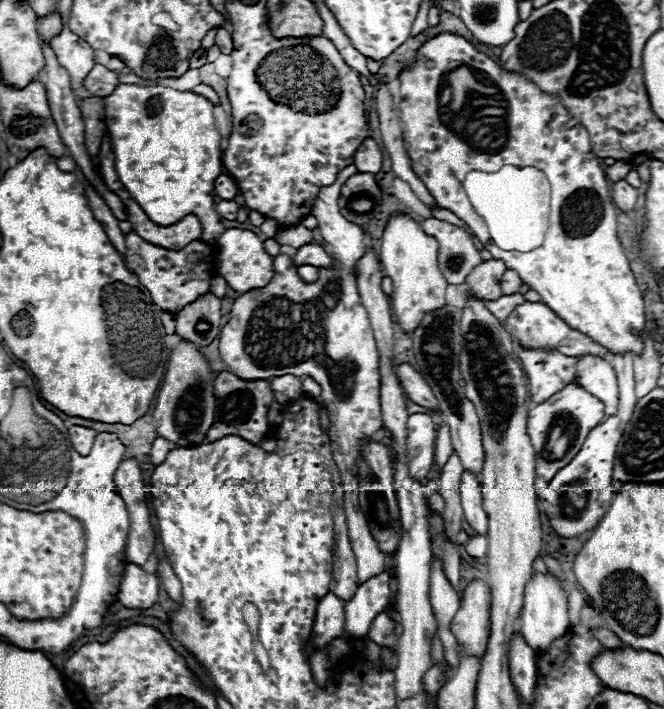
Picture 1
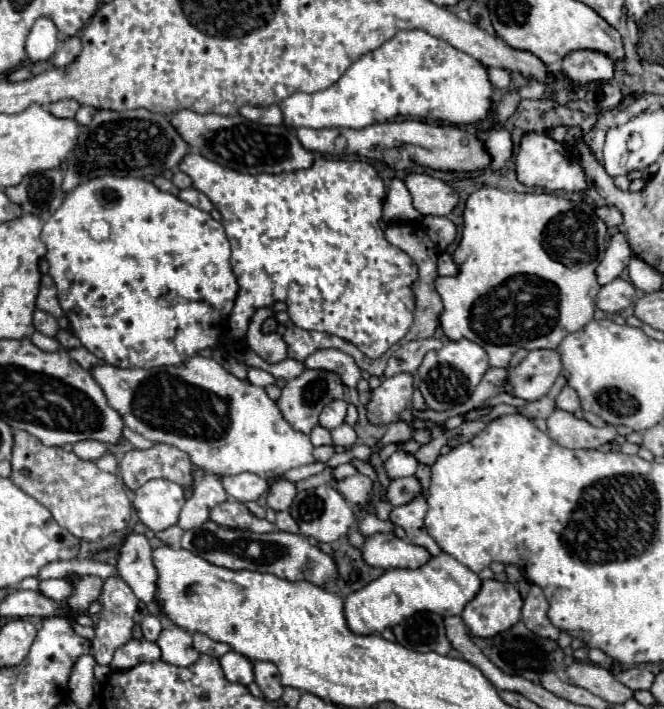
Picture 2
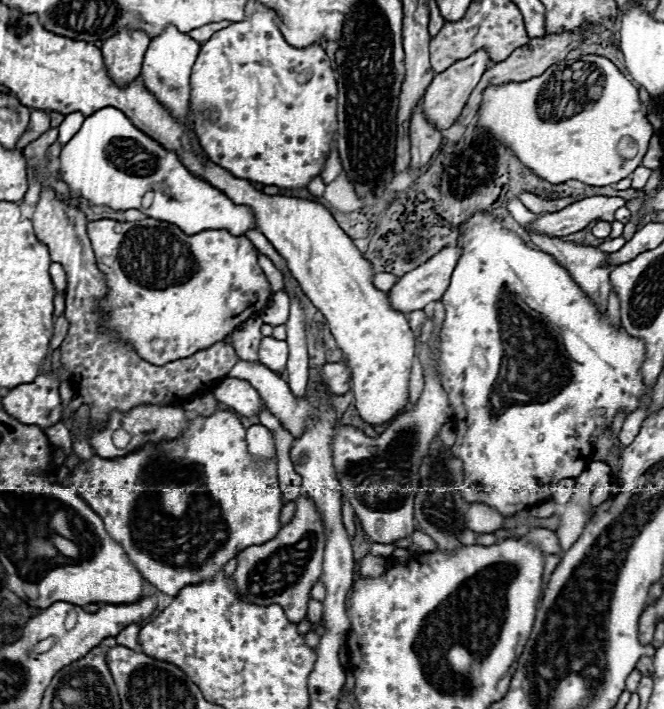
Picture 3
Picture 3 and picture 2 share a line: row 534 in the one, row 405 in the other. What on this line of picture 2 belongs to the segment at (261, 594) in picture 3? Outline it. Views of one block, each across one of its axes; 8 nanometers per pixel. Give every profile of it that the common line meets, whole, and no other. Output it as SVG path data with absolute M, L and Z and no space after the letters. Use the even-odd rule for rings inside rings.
M304 370L298 378L290 380L284 388L280 398L276 400L276 406L280 408L284 420L298 432L302 434L310 434L310 430L318 424L318 416L320 410L330 404L332 400L338 400L344 396L344 386L338 380L338 376L334 376L334 372L326 372L326 370Z

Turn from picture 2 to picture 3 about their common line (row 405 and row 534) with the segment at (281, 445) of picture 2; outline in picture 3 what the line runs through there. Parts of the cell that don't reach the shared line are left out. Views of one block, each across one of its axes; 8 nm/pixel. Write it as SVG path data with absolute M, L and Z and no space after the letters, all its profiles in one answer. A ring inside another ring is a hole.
M216 410L210 416L194 416L188 420L182 436L174 438L174 440L162 440L158 444L146 442L144 446L140 446L138 450L120 456L120 458L100 458L98 454L94 454L90 460L80 460L74 470L68 476L68 486L72 490L76 490L76 494L86 500L86 504L104 520L104 526L108 530L108 534L124 548L128 560L140 570L140 574L156 586L156 590L176 596L184 586L188 584L200 584L204 580L214 578L214 574L228 562L232 560L238 552L242 552L248 546L258 546L264 544L268 540L272 540L278 530L280 530L280 510L282 510L282 500L280 500L280 492L278 492L278 472L276 472L276 460L268 462L268 464L256 464L248 452L246 452L246 430L242 426L242 422L238 420L238 416L230 410Z

